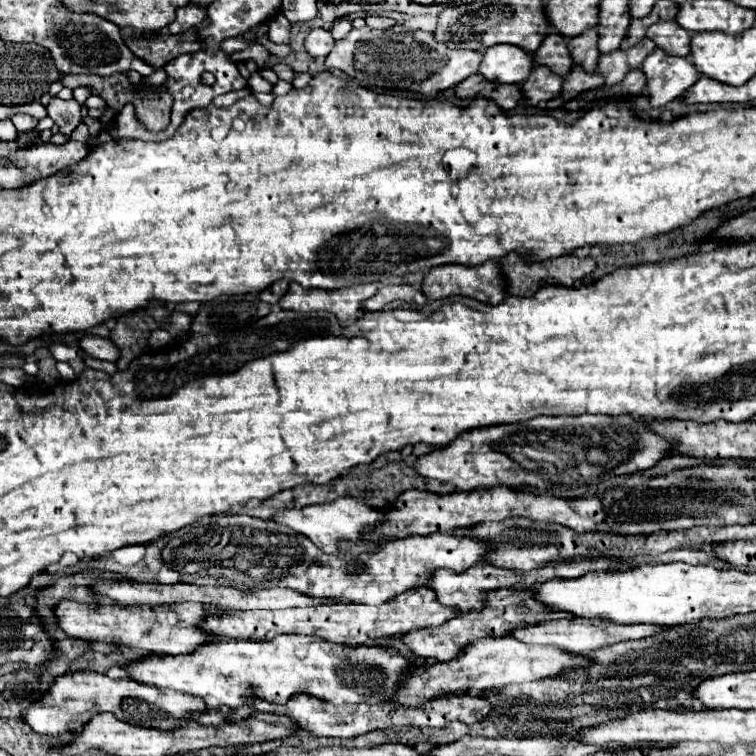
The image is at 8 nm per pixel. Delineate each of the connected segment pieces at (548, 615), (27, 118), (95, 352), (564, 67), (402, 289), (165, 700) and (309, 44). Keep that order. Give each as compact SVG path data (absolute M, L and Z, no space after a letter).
M492 590L484 598L484 606L480 610L470 610L466 614L454 616L450 622L444 622L436 632L430 630L412 630L410 634L402 636L402 642L412 650L418 658L434 658L434 660L450 660L458 654L458 650L474 640L486 638L486 636L506 636L510 630L514 630L520 624L534 624L534 622L546 622L556 618L572 618L566 612L552 612L544 604L536 602L528 592L524 594L512 594L510 590Z
M16 114L16 116L12 116L12 124L16 126L18 132L28 132L28 130L36 128L38 120L32 118L30 114Z
M82 336L78 346L84 350L84 354L92 356L92 358L100 358L100 360L118 360L118 348L108 340L108 338L100 338L100 336Z
M552 32L546 36L542 46L534 54L534 60L536 60L536 64L548 66L552 72L556 72L560 76L570 74L570 70L574 66L574 58L570 58L570 52L566 46L566 36L558 34L558 32Z
M392 284L386 288L380 288L378 294L374 298L368 298L364 302L364 310L382 310L386 304L394 302L394 300L404 300L404 302L416 302L416 304L426 304L426 296L416 290L410 284Z
M80 670L74 674L56 676L50 690L24 710L24 720L34 732L50 736L78 730L84 722L92 718L92 714L98 712L112 712L118 720L136 726L172 730L188 720L188 712L202 712L202 710L206 710L206 704L190 694L174 690L158 690L156 686L146 686L132 678L112 680L106 674Z
M316 28L312 30L308 36L306 36L306 42L304 42L306 50L310 56L314 58L326 58L326 54L330 54L330 50L334 48L334 38L328 30L324 28Z

